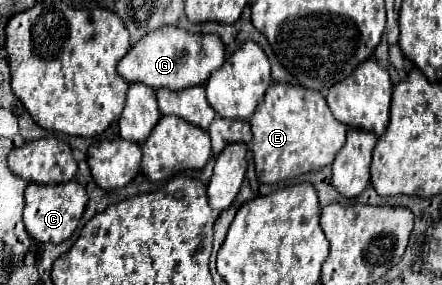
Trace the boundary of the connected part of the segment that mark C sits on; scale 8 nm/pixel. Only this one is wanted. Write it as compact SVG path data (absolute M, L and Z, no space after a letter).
M67 181L59 185L29 183L25 189L25 211L23 211L25 231L29 233L31 239L41 243L63 243L77 229L85 205L87 205L87 193L85 187L77 181Z

